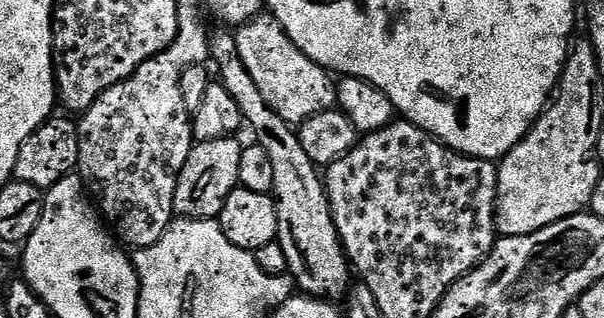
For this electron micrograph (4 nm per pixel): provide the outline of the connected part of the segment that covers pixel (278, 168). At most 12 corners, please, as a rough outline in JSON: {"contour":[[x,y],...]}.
{"contour":[[235,35],[210,60],[270,157],[276,240],[303,295],[339,301],[354,272],[318,165],[278,118]]}

